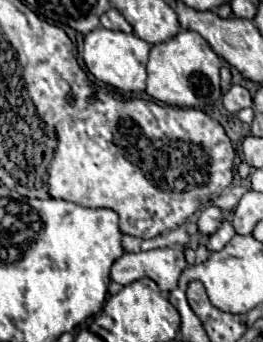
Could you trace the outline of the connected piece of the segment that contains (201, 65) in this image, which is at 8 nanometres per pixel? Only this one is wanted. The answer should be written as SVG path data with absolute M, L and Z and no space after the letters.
M191 30L179 32L175 38L153 44L147 62L147 94L169 106L189 106L203 110L203 104L211 104L213 98L221 98L219 88L219 68L221 58L211 50L211 46Z

